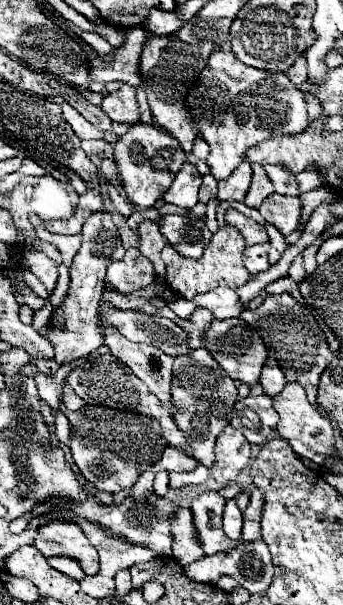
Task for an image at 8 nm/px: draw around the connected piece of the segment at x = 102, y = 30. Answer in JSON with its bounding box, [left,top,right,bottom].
[94,23,124,49]

